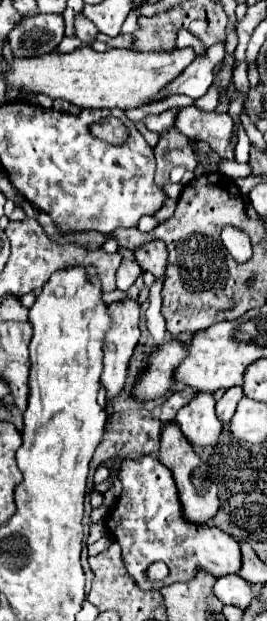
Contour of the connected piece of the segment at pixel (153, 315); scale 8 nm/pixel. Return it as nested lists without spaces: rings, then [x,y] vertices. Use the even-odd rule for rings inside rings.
[[[150,294],[150,308],[146,310],[146,322],[148,322],[148,330],[154,336],[156,344],[162,344],[168,336],[166,332],[166,322],[164,316],[160,314],[160,296],[158,294]]]

